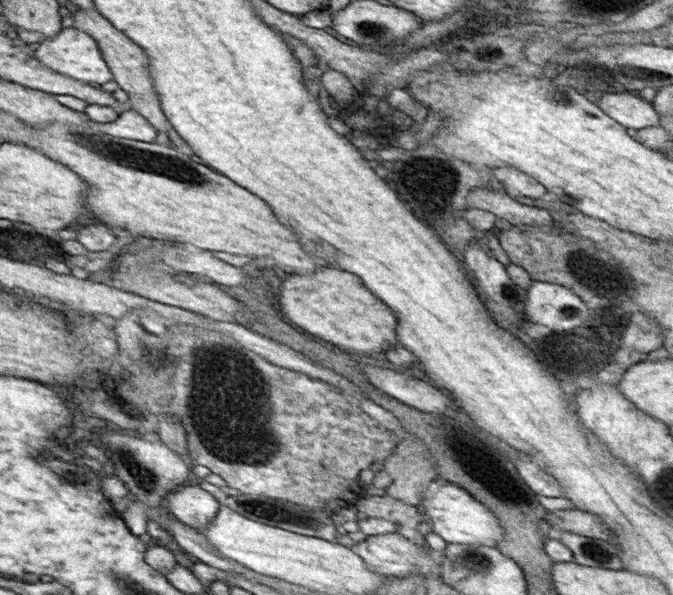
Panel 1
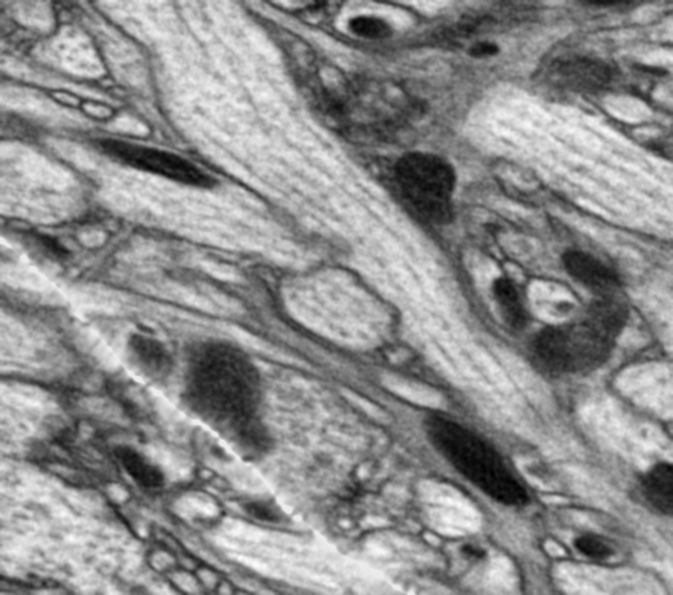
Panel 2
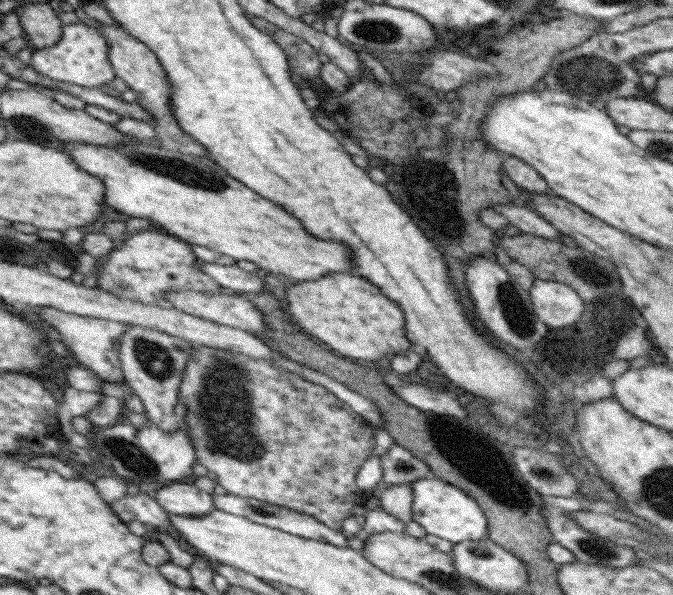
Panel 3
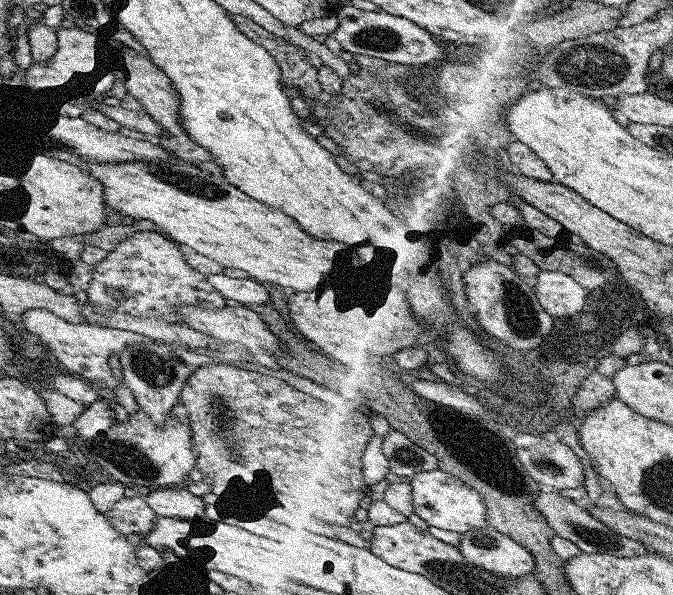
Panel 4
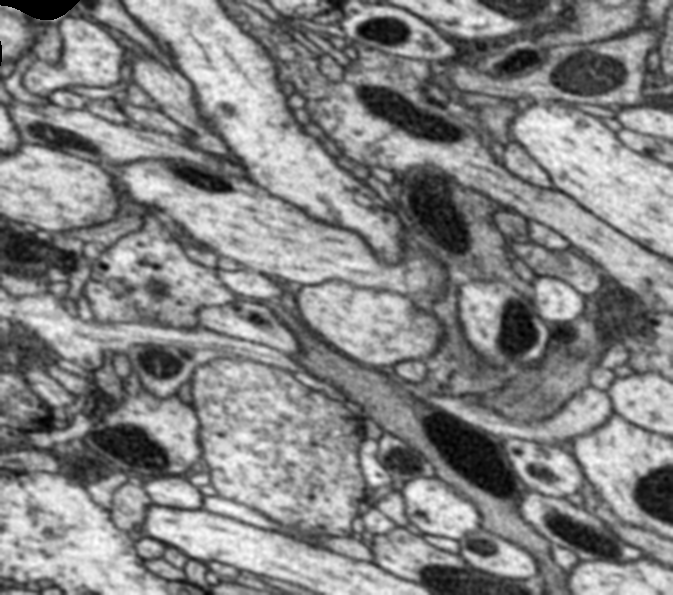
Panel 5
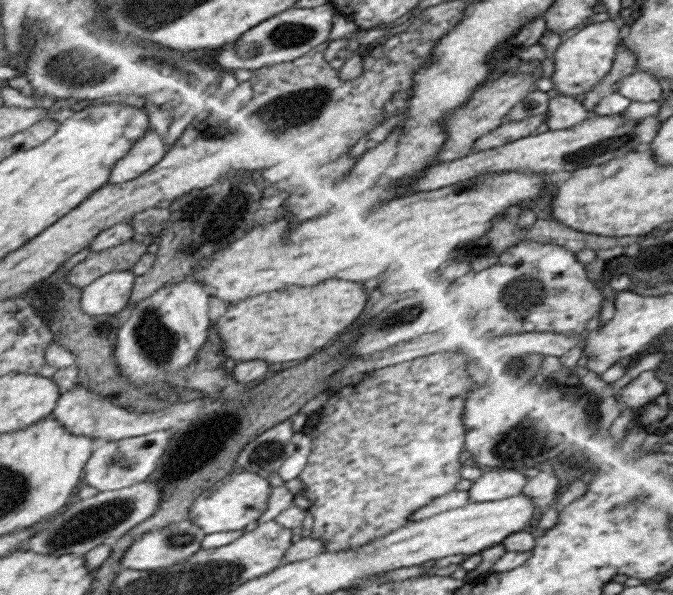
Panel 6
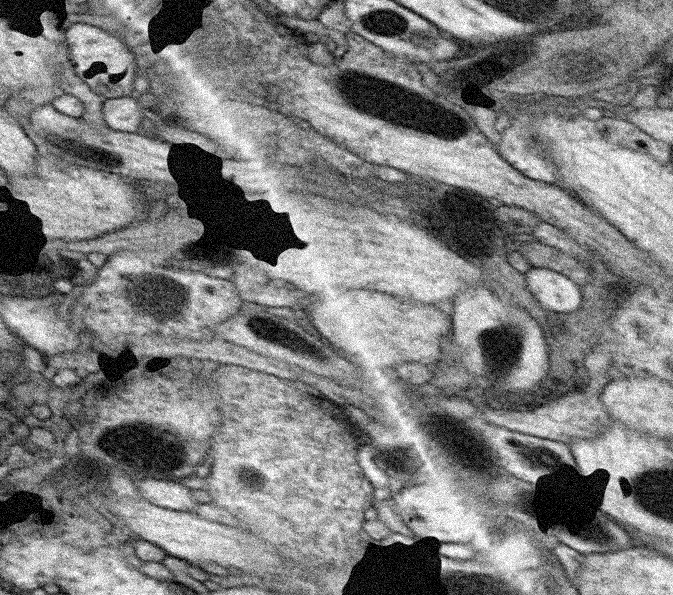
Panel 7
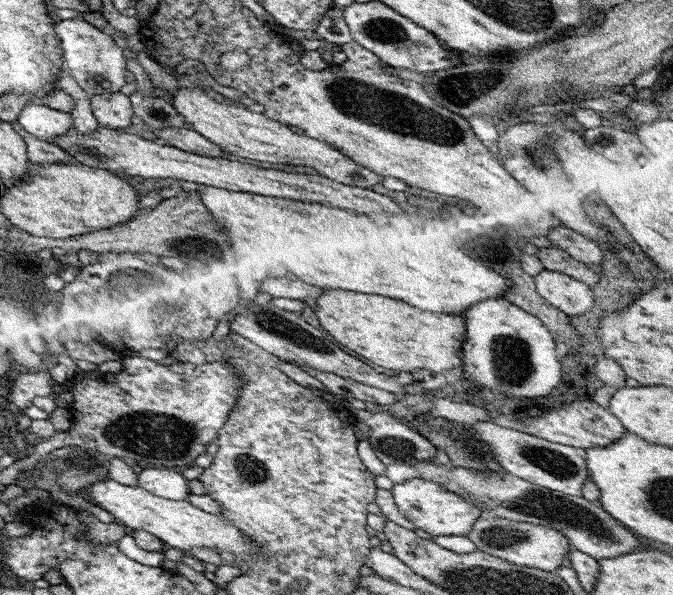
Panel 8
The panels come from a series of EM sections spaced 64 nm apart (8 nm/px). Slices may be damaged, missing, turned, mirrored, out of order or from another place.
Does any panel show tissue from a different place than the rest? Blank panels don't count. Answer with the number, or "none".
none

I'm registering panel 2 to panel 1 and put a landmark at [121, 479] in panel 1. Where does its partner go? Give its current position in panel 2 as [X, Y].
[126, 483]

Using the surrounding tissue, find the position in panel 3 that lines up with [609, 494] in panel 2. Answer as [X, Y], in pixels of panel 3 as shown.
[614, 498]

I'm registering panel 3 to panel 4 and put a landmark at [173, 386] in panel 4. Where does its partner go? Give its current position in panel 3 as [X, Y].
[176, 378]

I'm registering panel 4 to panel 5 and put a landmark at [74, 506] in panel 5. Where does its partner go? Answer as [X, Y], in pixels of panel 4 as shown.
[71, 514]

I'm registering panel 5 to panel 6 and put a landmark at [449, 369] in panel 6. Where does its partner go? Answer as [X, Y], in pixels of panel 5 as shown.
[217, 374]

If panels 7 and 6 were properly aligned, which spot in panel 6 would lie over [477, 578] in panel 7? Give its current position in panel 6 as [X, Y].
[194, 567]

